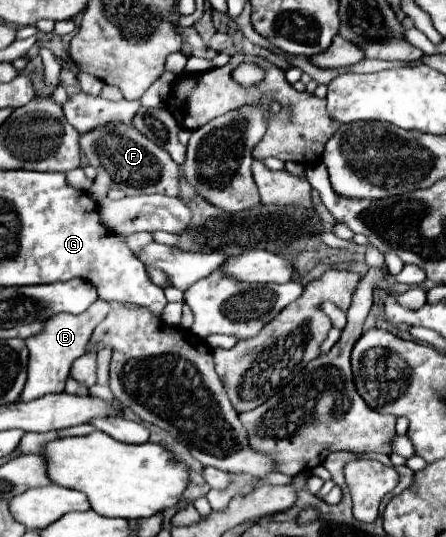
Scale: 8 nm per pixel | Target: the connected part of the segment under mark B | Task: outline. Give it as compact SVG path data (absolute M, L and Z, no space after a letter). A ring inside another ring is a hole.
M96 300L86 312L72 316L72 314L56 314L54 318L46 320L44 332L30 336L26 340L26 346L30 350L30 360L28 360L28 378L26 386L18 398L18 402L28 402L34 398L40 398L44 394L56 394L64 390L64 382L70 374L72 362L86 352L86 342L90 340L92 330L108 316L110 304L104 300Z

